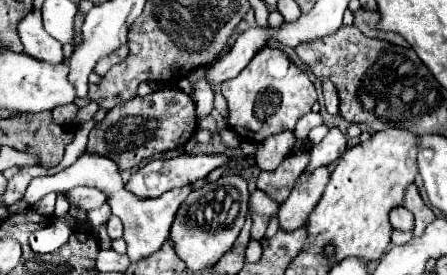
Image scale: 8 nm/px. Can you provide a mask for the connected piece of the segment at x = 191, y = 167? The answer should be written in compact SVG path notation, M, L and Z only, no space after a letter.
M213 153L213 155L179 155L179 157L173 157L173 159L157 159L157 161L149 161L145 167L141 167L137 173L131 175L131 179L125 183L125 189L131 191L133 195L137 195L139 199L153 199L153 197L159 197L175 187L183 187L183 185L191 185L199 179L205 179L211 171L219 169L219 167L227 167L229 163L233 161L233 167L235 169L247 169L247 167L253 167L257 161L253 155L243 155L243 157L235 157L235 155L227 155L227 153Z

